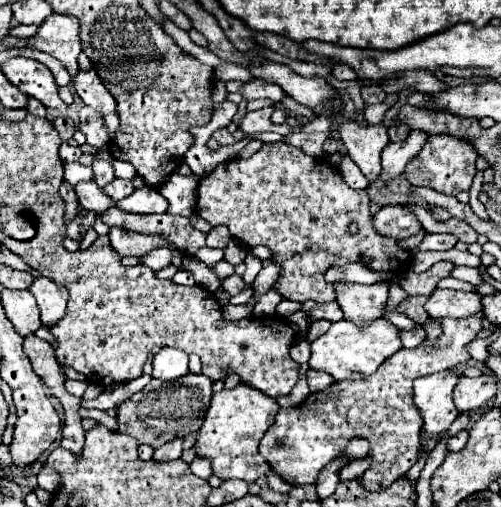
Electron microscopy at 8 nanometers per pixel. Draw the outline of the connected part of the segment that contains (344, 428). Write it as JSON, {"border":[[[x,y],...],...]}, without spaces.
{"border":[[[474,314],[472,318],[442,318],[444,334],[436,346],[420,344],[412,350],[402,348],[382,362],[370,378],[334,382],[322,392],[308,394],[300,406],[280,410],[260,440],[260,454],[288,484],[316,484],[320,470],[346,448],[348,440],[364,436],[370,440],[368,454],[374,458],[374,464],[360,476],[364,488],[382,490],[392,484],[414,466],[422,442],[420,412],[414,406],[412,394],[414,380],[466,362],[470,358],[466,344],[482,330],[482,318],[484,314]]]}

